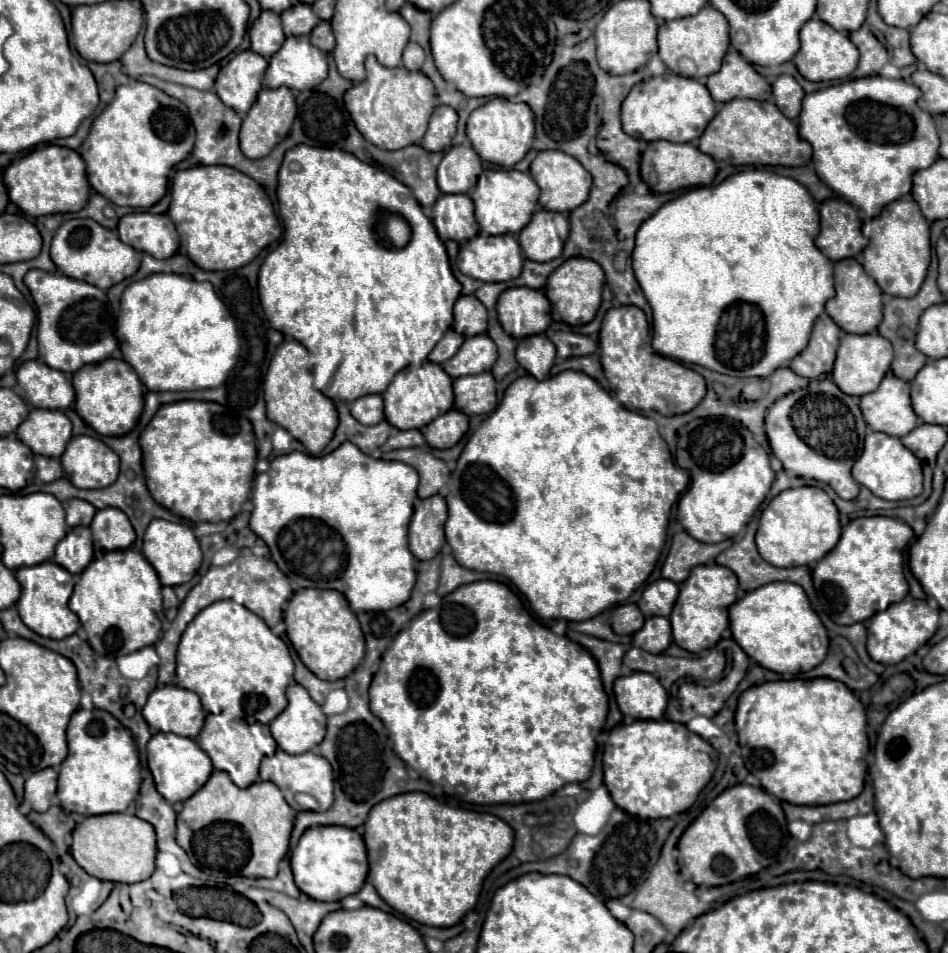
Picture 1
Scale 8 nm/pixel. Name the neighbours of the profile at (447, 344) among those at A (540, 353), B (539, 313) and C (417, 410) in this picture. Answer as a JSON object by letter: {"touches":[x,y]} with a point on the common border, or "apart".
{"A":"apart","B":"apart","C":{"touches":[434,362]}}

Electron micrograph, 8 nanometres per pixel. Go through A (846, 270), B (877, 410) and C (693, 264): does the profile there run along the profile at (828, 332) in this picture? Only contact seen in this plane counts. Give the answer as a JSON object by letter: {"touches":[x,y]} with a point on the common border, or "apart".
{"A":{"touches":[834,321]},"B":"apart","C":{"touches":[808,340]}}

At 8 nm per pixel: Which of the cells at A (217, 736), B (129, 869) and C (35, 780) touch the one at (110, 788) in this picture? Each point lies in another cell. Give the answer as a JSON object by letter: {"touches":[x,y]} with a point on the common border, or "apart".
{"A":"apart","B":{"touches":[104,813]},"C":{"touches":[56,787]}}

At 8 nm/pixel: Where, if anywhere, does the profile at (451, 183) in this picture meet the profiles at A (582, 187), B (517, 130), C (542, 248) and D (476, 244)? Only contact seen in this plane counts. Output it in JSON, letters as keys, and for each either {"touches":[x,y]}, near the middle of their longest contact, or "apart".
{"A":"apart","B":{"touches":[475,150]},"C":"apart","D":"apart"}

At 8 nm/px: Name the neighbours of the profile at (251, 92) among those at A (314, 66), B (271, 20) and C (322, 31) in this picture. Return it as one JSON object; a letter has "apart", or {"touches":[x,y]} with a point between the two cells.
{"A":{"touches":[264,74]},"B":{"touches":[259,54]},"C":"apart"}

